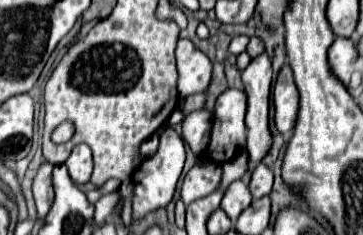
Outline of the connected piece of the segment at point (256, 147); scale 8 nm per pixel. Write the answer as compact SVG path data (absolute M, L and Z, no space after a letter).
M263 51L243 71L243 83L247 93L247 151L251 167L259 163L271 147L269 131L269 91L271 91L271 59Z

